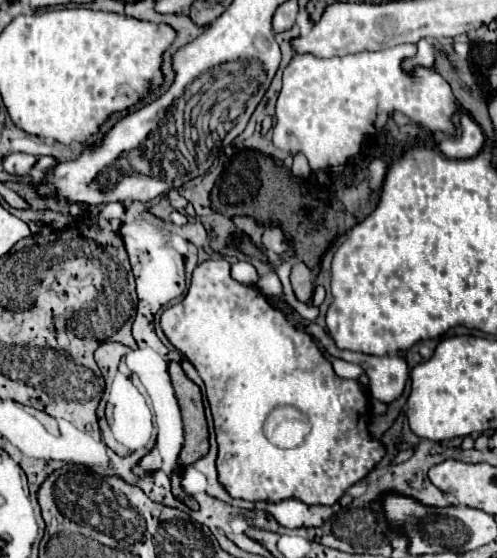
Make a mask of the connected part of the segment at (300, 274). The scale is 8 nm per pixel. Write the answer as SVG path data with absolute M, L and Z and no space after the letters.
M298 261L292 265L290 279L292 279L292 287L294 287L296 297L302 303L308 303L312 299L312 293L314 293L314 271Z

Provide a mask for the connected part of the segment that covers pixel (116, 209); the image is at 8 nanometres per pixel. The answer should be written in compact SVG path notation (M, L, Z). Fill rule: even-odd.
M112 202L104 205L104 207L100 209L98 217L100 217L102 221L112 221L112 219L118 219L118 217L122 217L122 213L124 212L125 209L120 202Z

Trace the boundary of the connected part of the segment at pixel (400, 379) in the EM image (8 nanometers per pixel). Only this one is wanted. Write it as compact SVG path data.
M342 353L346 361L358 363L364 367L366 375L370 377L370 393L372 397L390 403L402 395L406 379L408 379L408 365L402 357L368 357L364 353Z

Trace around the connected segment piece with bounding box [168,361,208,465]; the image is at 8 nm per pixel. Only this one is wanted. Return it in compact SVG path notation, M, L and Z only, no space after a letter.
M172 361L168 365L168 371L184 421L184 447L178 461L180 465L190 465L208 451L208 425L204 417L202 395L198 385L186 377L180 363Z

